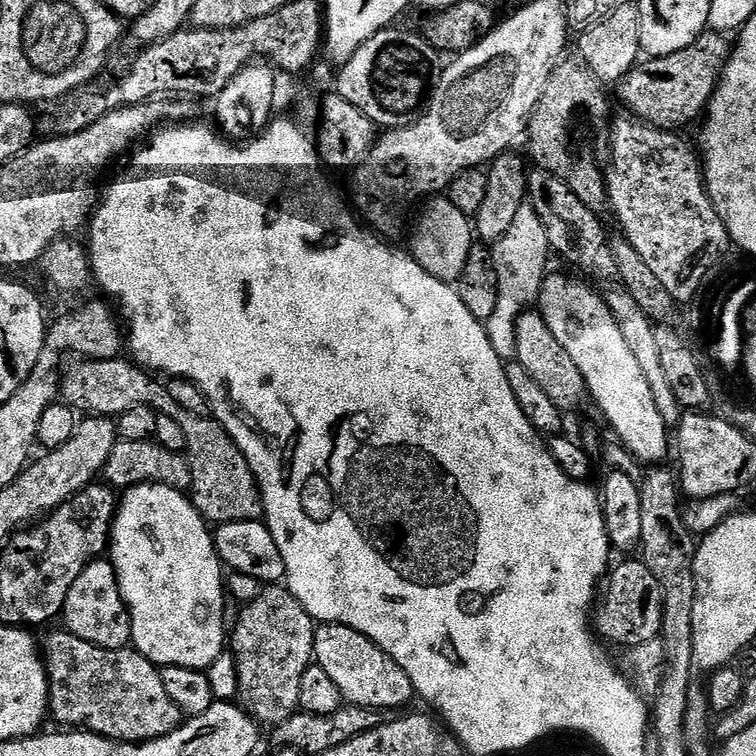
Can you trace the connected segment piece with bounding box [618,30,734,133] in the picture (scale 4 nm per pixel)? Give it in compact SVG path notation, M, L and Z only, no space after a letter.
M705 30L686 50L678 50L678 54L669 56L657 56L645 59L633 68L629 76L625 76L618 85L620 100L629 108L631 115L635 119L643 120L646 124L653 124L656 128L661 128L667 132L679 133L680 128L687 124L692 124L696 119L699 121L705 115L708 103L712 101L712 96L716 92L716 87L720 84L720 75L728 65L728 60L732 57L733 41L725 33Z

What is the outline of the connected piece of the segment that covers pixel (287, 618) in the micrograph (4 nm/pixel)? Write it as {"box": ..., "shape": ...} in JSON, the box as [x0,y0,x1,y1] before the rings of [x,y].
{"box":[230,586,317,726],"shape":[[[284,586],[265,587],[256,598],[241,607],[240,621],[237,624],[237,628],[230,632],[230,651],[236,663],[236,669],[238,670],[238,700],[244,711],[261,725],[267,726],[267,724],[272,724],[271,726],[279,726],[282,721],[290,718],[298,711],[300,707],[298,686],[302,686],[302,674],[306,674],[308,665],[313,663],[314,660],[312,651],[314,650],[316,630],[317,625],[314,623],[311,614],[302,606],[302,602],[298,602],[298,598],[294,598],[294,594]]]}

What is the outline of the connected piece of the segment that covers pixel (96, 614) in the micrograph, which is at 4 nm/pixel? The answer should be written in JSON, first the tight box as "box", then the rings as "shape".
{"box":[62,558,132,649],"shape":[[[101,558],[84,568],[82,574],[74,582],[67,594],[62,620],[65,620],[67,631],[75,634],[94,645],[100,645],[104,649],[120,649],[127,647],[132,639],[132,623],[130,622],[128,608],[124,604],[121,590],[117,582],[117,574],[113,570],[111,563]]]}

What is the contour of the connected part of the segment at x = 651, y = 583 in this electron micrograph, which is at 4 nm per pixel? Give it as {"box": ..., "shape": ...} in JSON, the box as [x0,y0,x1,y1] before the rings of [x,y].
{"box":[594,559,665,648],"shape":[[[641,559],[630,560],[609,573],[607,584],[604,600],[594,616],[597,635],[607,643],[622,644],[625,648],[649,643],[659,637],[665,594],[649,567]]]}

